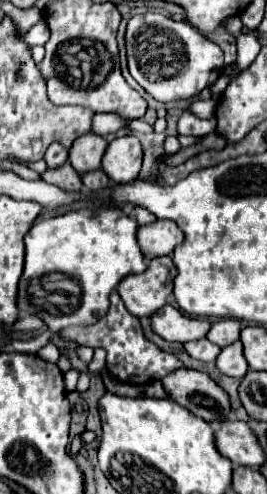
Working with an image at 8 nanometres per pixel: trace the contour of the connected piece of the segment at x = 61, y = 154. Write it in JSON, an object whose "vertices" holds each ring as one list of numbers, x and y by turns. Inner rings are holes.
{"vertices":[[53,143,53,145,49,145,49,149,47,149,47,153,45,153,45,161,47,161,47,167,59,167,59,165,63,165,63,163,67,163,67,159,69,159,69,151,63,147,63,145,59,145,59,143]]}

